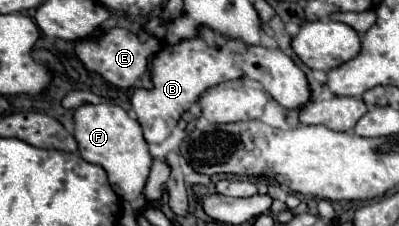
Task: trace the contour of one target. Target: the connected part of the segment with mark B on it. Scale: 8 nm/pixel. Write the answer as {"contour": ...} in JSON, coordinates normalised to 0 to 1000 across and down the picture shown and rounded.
{"contour":[[[501,164],[461,173],[446,199],[411,208],[381,261],[381,394],[336,394],[331,412],[331,482],[341,491],[346,544],[361,571],[361,615],[371,633],[406,633],[431,571],[446,553],[456,509],[476,491],[486,456],[501,447],[511,403],[586,358],[602,341],[637,350],[657,367],[667,412],[692,438],[712,482],[752,482],[777,447],[782,394],[762,332],[762,314],[702,217],[667,217],[612,199],[602,181],[566,181],[551,226],[521,208]]]}

